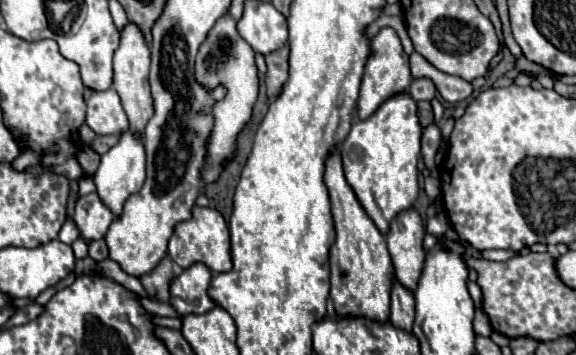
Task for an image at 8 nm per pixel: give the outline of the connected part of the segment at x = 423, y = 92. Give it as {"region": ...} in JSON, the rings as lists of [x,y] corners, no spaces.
{"region":[[[421,78],[421,80],[413,80],[413,82],[411,82],[409,94],[411,94],[417,102],[421,102],[421,100],[433,100],[435,94],[437,94],[437,90],[435,90],[435,86],[433,86],[431,80]]]}

